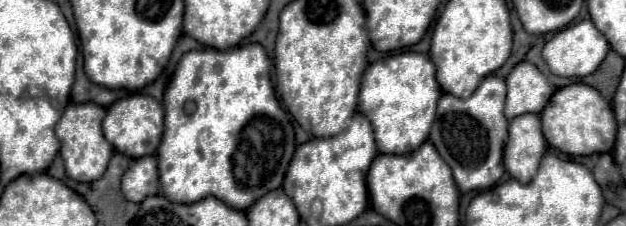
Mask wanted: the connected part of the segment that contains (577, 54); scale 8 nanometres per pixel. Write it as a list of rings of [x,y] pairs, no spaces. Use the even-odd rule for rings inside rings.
[[[581,20],[577,24],[567,26],[565,30],[559,30],[545,46],[543,46],[543,60],[547,62],[549,70],[557,76],[565,78],[581,78],[587,74],[593,74],[597,66],[603,62],[603,58],[609,52],[609,42],[607,38],[593,26],[591,20]]]

